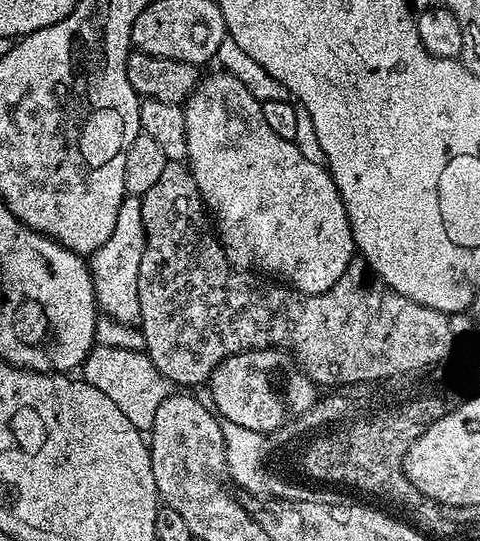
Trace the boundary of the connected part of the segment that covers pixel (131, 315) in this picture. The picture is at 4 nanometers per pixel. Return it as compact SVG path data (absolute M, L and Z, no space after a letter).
M126 195L123 198L112 235L101 248L95 250L89 262L96 303L112 319L130 325L136 325L140 318L137 283L147 239L144 234L144 217L141 216L141 202L140 195Z

